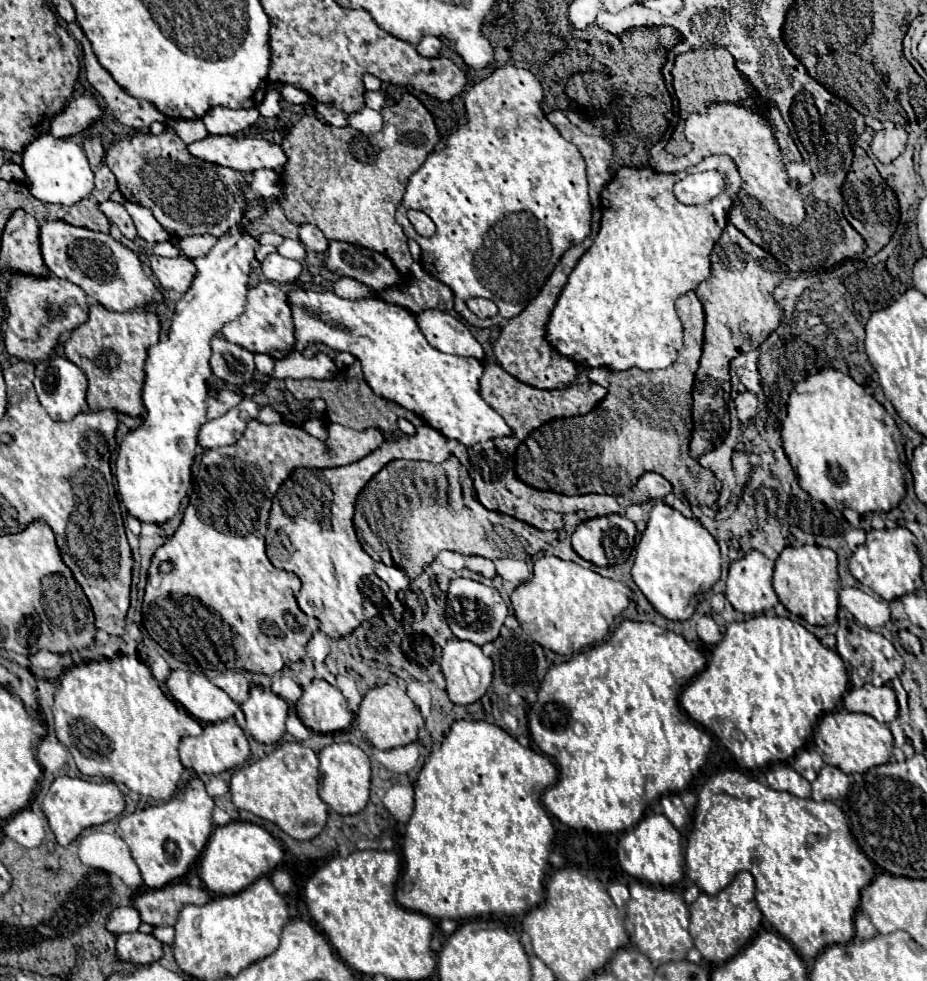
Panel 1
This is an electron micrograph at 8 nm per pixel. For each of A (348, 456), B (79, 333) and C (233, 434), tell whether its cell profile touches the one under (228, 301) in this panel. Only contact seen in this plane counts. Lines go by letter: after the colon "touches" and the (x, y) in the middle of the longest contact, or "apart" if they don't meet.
A: touches (191, 487)
B: touches (144, 376)
C: touches (198, 432)

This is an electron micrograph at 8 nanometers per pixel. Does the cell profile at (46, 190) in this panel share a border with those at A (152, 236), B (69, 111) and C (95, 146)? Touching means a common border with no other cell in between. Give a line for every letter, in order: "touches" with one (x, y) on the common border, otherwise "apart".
A: apart
B: touches (57, 137)
C: touches (87, 159)

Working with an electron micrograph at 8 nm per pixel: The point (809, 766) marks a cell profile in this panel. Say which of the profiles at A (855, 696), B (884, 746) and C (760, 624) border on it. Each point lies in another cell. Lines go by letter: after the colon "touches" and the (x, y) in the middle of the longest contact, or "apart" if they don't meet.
A: apart
B: touches (820, 754)
C: touches (796, 752)

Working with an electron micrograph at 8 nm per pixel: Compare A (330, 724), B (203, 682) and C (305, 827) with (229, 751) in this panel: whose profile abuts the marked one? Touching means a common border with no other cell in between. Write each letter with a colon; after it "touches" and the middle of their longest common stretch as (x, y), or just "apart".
A: apart
B: touches (218, 721)
C: touches (238, 767)

